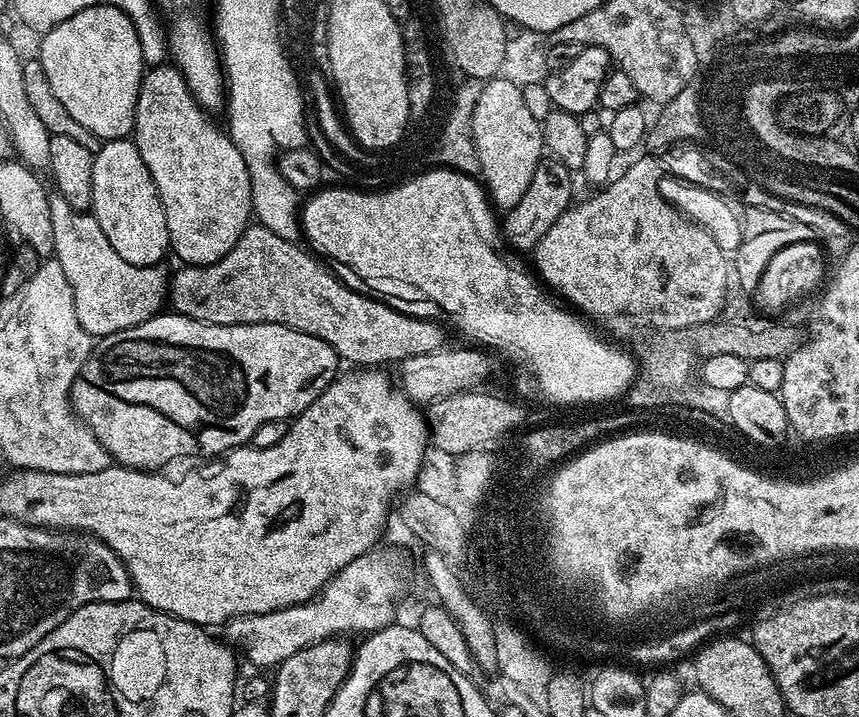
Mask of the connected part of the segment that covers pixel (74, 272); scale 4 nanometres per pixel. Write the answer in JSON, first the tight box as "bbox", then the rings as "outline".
{"bbox":[48,194,169,338],"outline":[[[52,194],[48,202],[54,229],[54,259],[62,266],[66,282],[70,282],[78,322],[88,335],[93,338],[109,336],[118,330],[138,326],[151,316],[161,315],[168,295],[169,273],[164,273],[160,264],[134,266],[126,262],[126,258],[110,246],[110,238],[102,234],[102,226],[98,226],[95,216],[77,212],[66,198]]]}

